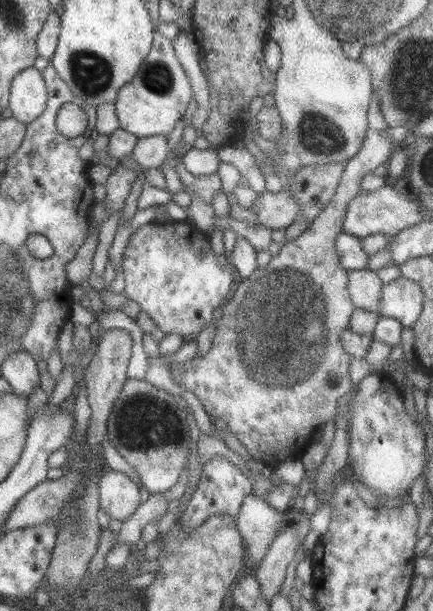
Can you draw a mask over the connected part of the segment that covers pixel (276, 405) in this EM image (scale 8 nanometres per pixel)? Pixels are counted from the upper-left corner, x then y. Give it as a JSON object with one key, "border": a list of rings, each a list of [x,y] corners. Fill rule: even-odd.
{"border":[[[390,128],[384,130],[367,129],[362,147],[354,157],[351,157],[345,163],[345,168],[343,169],[338,187],[336,188],[331,202],[318,213],[301,235],[296,237],[296,239],[283,242],[280,246],[278,255],[272,256],[271,262],[269,262],[268,265],[258,266],[250,277],[240,282],[239,288],[237,288],[234,295],[232,295],[232,299],[228,301],[226,306],[222,307],[222,316],[217,320],[216,334],[214,335],[210,351],[208,351],[206,355],[202,355],[200,359],[193,358],[188,362],[176,363],[170,367],[170,376],[172,380],[178,383],[178,386],[186,390],[186,392],[194,393],[198,400],[200,400],[202,407],[204,407],[208,413],[208,416],[210,416],[210,419],[213,418],[224,421],[224,427],[234,433],[236,439],[246,447],[256,462],[273,467],[290,458],[299,458],[303,452],[312,450],[315,445],[314,435],[319,431],[320,425],[334,420],[338,399],[354,391],[354,384],[351,381],[349,373],[351,356],[344,351],[344,346],[340,343],[340,336],[342,336],[342,332],[348,329],[348,323],[356,307],[352,303],[348,293],[348,271],[340,263],[335,243],[337,237],[343,232],[344,218],[346,217],[349,203],[362,191],[362,178],[371,172],[373,173],[378,165],[382,165],[382,163],[390,159],[393,152],[400,147],[396,142],[390,139],[390,134],[388,134],[387,131],[390,131]]]}

